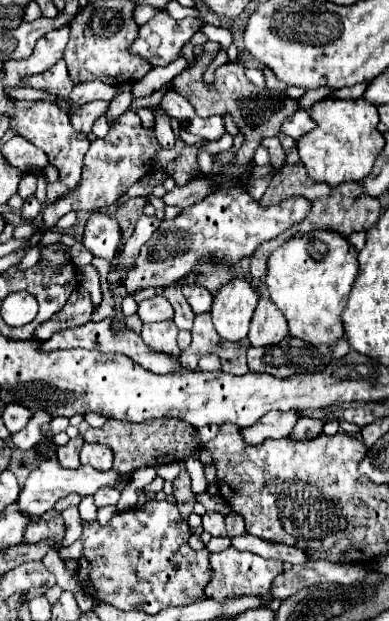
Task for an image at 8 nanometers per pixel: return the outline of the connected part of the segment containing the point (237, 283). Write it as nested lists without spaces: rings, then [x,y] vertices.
[[[232,278],[232,282],[220,288],[212,302],[212,322],[220,338],[240,342],[248,334],[248,324],[254,314],[258,296],[244,278]]]

